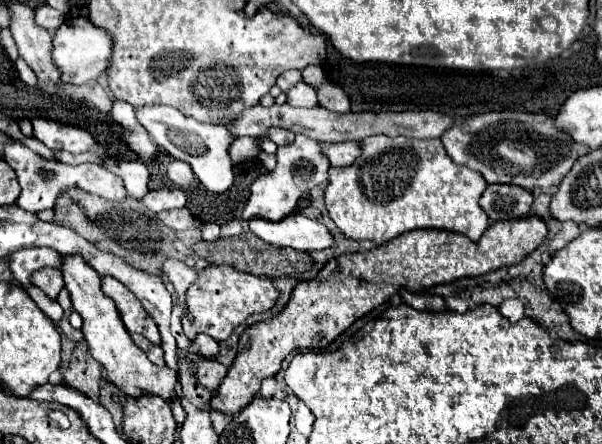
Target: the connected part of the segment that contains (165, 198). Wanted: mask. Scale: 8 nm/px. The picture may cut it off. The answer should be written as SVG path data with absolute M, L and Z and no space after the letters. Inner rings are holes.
M162 188L156 192L148 192L140 202L144 202L146 208L152 212L172 210L172 208L184 208L186 206L186 194L176 188Z

